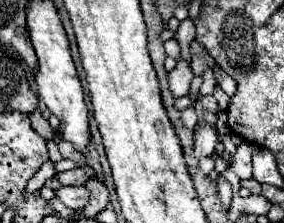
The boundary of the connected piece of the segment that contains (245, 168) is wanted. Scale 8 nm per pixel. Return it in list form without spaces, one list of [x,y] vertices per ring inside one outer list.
[[[243,142],[233,158],[233,170],[241,180],[249,180],[251,176],[251,144]]]

